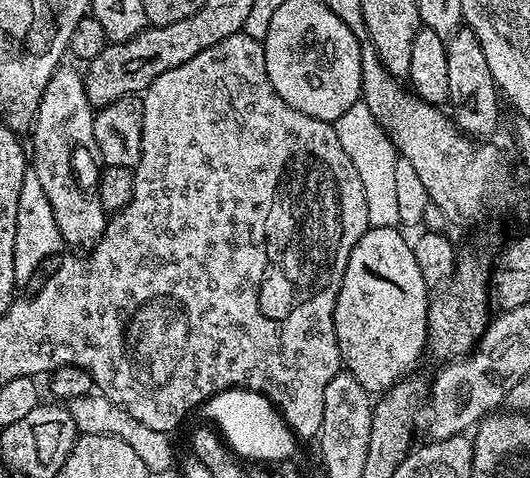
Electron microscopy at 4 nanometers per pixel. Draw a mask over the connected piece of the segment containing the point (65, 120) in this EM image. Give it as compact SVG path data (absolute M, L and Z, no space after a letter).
M68 61L61 62L54 69L50 81L46 81L42 101L36 110L36 120L30 128L30 169L38 177L38 185L42 185L46 201L50 201L50 209L54 209L54 221L60 230L61 240L67 246L69 243L72 249L91 249L102 237L109 216L100 204L100 196L91 190L84 191L72 172L72 154L76 146L92 143L94 108L86 97L83 74L79 70L76 72L71 65Z

